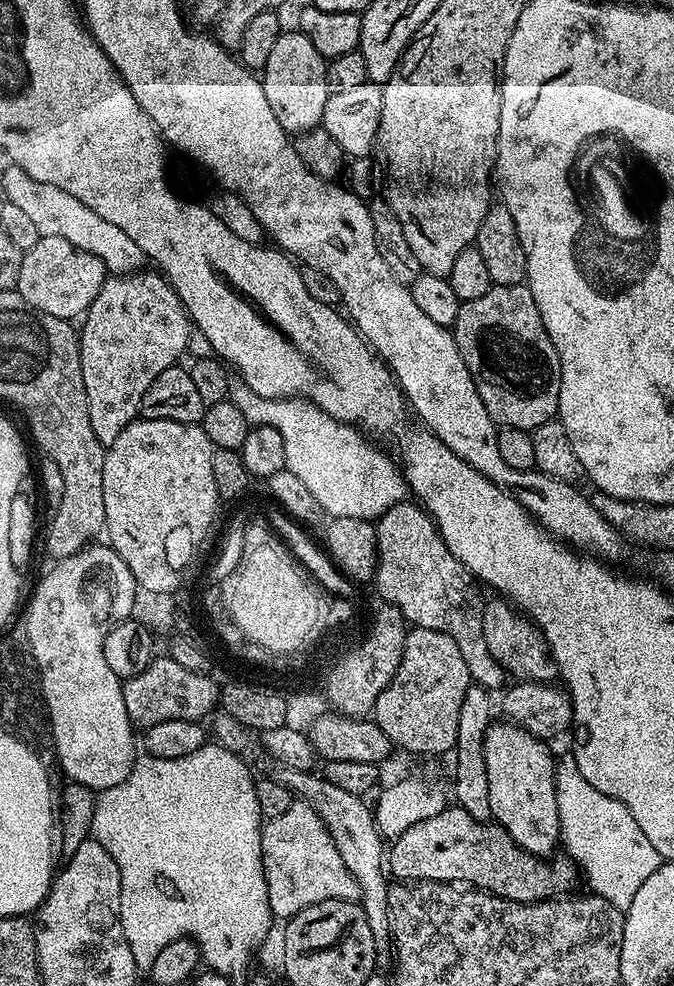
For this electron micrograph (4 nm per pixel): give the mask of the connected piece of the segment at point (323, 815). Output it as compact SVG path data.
M277 767L275 771L275 779L289 788L303 803L312 807L314 814L318 814L318 818L326 826L333 846L346 864L346 870L350 870L350 874L360 887L358 903L364 909L366 918L370 922L370 930L374 933L377 957L384 958L387 952L389 955L394 945L392 922L388 914L390 880L386 875L386 844L380 835L380 827L376 825L373 809L367 804L369 801L365 797L349 794L339 786L334 786L315 771L303 772L281 767Z

